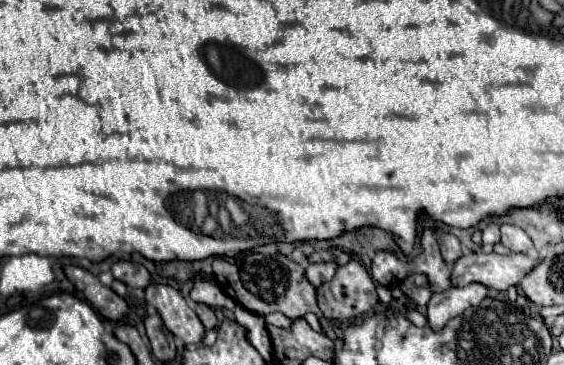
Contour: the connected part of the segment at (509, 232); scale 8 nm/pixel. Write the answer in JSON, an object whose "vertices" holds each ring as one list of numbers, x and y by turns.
{"vertices":[[511,224,501,226,501,244,507,246,511,252,527,252,533,248,531,238,519,226]]}

